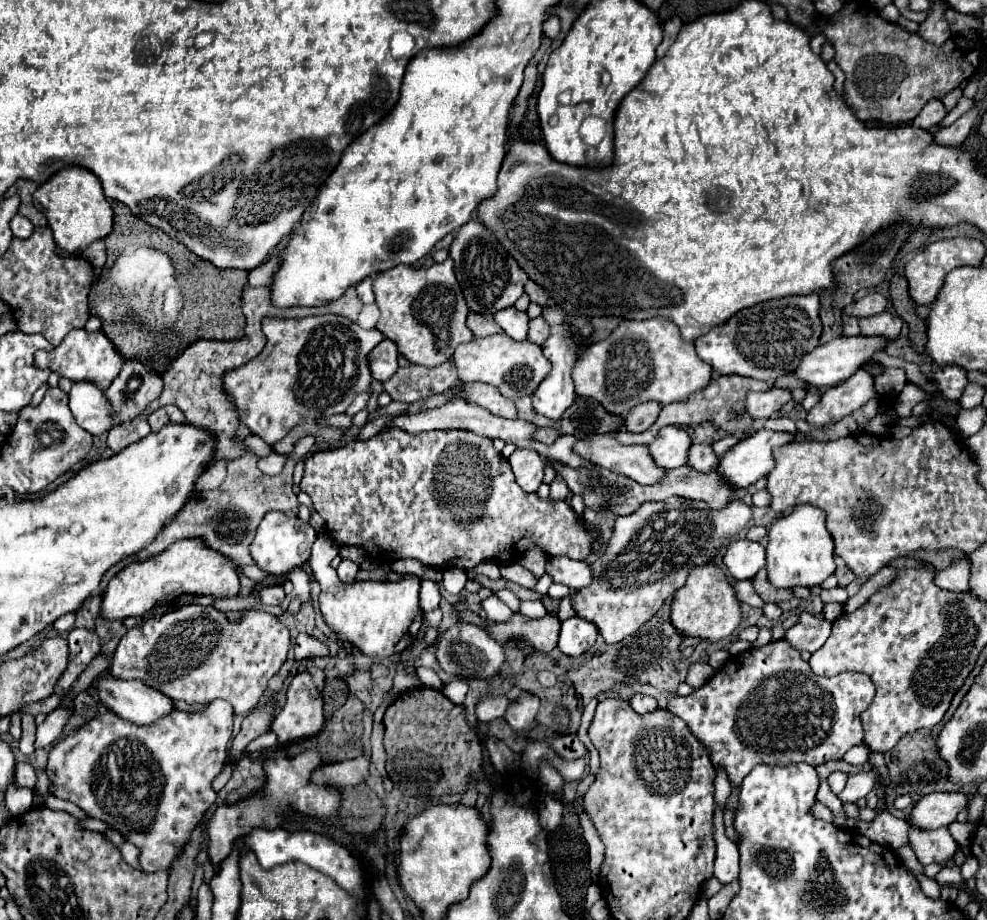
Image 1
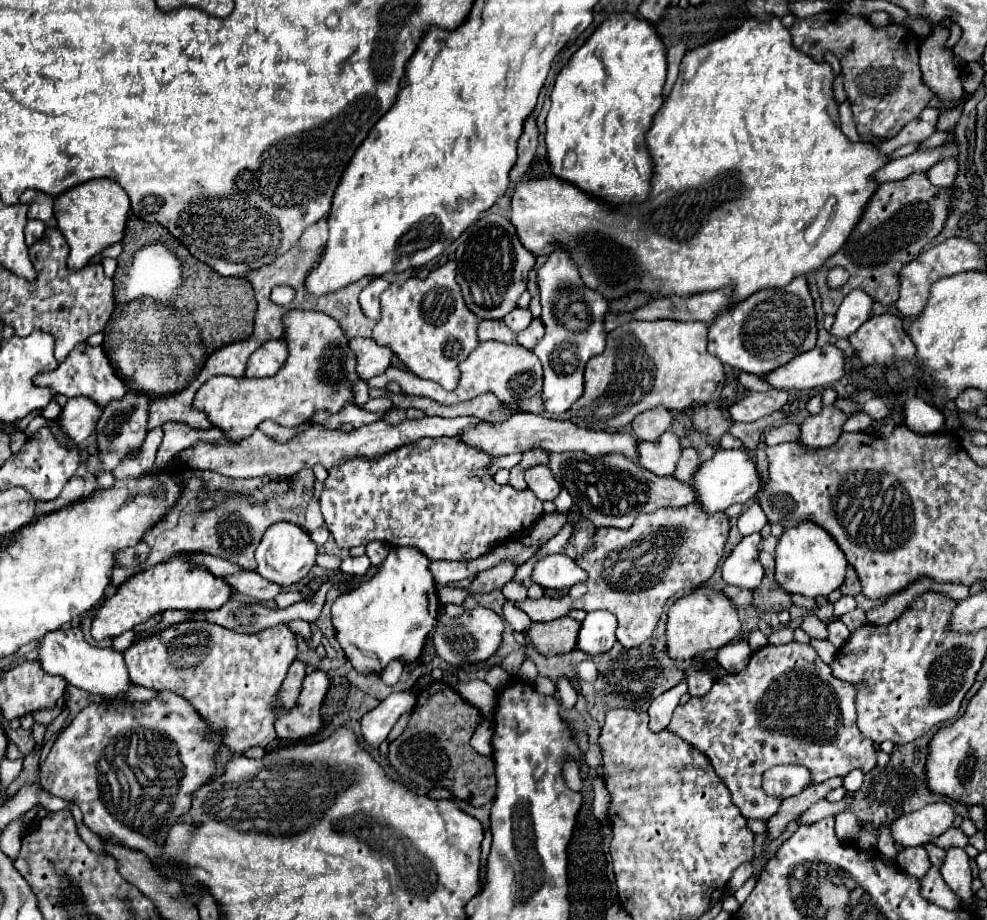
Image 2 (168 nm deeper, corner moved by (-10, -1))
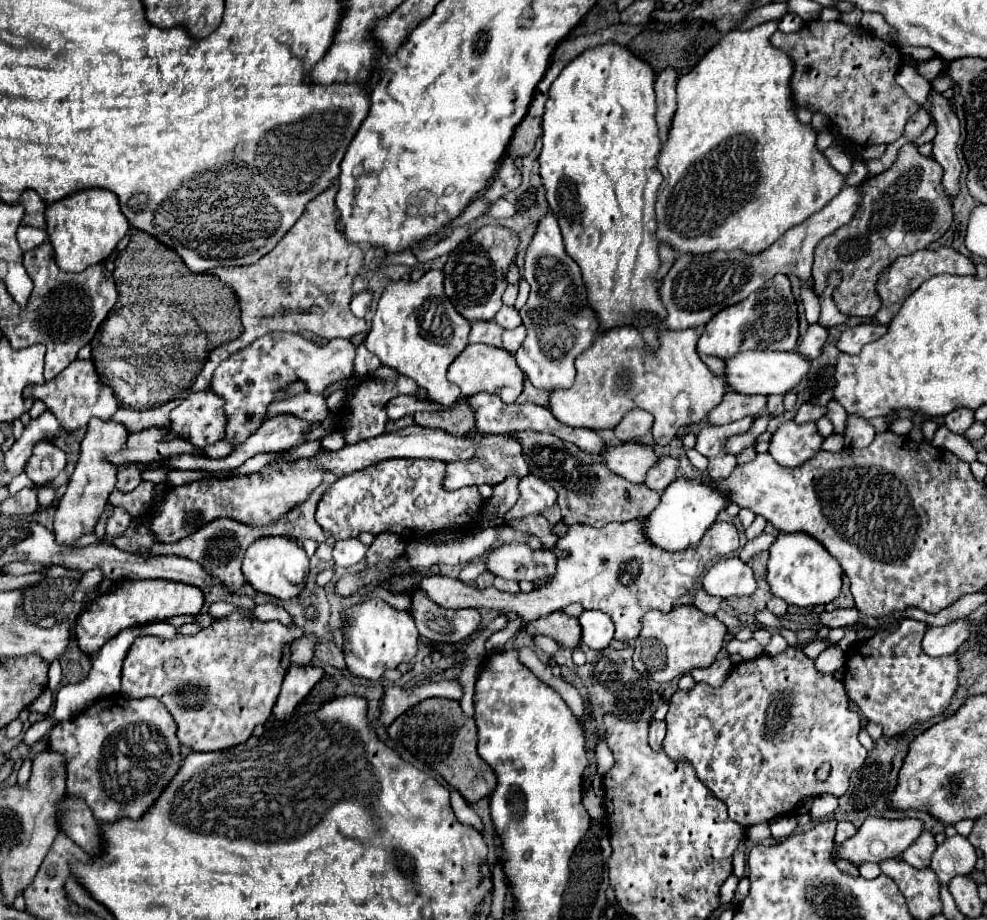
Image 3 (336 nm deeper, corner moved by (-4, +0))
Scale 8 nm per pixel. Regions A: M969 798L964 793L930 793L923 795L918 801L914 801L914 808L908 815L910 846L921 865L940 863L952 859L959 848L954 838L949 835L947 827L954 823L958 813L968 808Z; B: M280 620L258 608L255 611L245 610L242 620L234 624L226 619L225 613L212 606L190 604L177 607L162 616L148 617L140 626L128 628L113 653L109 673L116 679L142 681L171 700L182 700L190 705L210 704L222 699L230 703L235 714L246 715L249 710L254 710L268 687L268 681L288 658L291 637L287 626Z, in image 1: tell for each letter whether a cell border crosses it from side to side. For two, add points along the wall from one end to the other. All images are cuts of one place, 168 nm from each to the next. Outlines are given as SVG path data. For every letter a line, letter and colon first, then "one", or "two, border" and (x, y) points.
A: two, border (909, 826), (913, 825), (923, 830), (932, 830), (940, 827), (946, 828)
B: one

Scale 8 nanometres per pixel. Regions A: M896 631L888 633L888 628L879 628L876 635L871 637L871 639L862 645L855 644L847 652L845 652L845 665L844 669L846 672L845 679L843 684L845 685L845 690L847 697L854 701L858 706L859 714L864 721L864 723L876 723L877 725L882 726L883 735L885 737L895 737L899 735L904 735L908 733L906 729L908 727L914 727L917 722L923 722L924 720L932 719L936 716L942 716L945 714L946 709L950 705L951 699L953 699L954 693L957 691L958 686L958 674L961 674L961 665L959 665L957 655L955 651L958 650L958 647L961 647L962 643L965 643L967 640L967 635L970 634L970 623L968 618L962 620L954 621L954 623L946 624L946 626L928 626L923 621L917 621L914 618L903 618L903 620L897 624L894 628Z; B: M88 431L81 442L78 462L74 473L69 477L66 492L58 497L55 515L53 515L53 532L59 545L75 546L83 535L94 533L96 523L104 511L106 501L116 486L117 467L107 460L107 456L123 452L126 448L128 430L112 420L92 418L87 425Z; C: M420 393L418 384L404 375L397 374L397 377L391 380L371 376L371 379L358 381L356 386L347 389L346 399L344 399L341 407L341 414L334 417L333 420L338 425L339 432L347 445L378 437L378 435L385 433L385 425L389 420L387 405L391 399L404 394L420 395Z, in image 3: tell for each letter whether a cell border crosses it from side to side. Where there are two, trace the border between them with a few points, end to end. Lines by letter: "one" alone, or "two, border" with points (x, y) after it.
A: two, border (929, 626), (923, 634), (921, 648), (927, 654), (934, 657), (954, 654)
B: one
C: one

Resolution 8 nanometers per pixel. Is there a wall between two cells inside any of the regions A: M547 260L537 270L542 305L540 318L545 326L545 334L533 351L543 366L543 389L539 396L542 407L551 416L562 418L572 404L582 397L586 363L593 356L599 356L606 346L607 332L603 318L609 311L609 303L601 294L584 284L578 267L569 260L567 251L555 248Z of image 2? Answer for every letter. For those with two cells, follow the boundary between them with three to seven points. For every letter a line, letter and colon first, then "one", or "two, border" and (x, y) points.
A: one

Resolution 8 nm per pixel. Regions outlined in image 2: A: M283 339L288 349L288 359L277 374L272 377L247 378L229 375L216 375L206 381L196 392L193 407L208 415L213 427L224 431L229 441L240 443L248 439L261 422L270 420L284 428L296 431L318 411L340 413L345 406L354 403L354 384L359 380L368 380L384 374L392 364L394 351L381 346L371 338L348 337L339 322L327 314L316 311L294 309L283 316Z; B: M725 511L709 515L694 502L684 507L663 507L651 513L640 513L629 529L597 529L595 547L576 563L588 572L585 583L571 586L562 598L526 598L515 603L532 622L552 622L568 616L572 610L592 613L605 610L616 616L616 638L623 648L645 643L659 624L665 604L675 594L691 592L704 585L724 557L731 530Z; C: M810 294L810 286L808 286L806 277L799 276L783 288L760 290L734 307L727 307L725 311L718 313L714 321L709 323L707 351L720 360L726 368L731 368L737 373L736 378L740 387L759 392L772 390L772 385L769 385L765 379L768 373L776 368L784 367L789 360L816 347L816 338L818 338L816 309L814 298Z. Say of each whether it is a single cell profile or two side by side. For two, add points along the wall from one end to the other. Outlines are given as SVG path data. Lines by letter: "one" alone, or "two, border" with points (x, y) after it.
A: two, border (351, 338), (349, 345), (355, 355), (355, 372), (360, 379)
B: one
C: two, border (737, 373), (743, 371), (761, 375), (764, 378)

